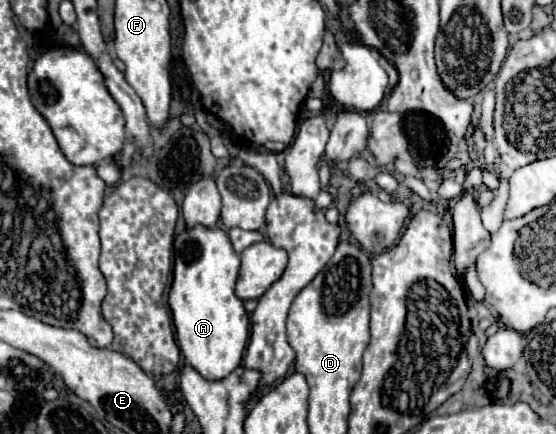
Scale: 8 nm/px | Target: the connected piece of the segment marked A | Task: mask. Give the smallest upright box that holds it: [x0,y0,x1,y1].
[167,226,249,380]

